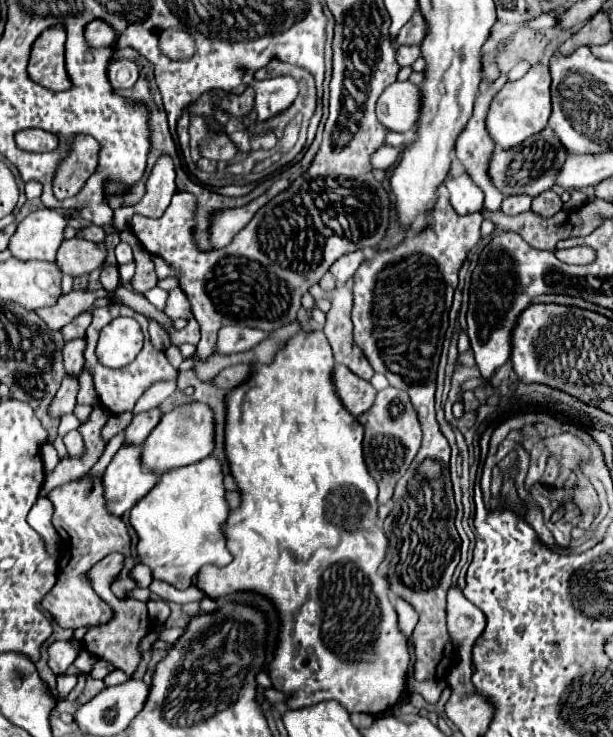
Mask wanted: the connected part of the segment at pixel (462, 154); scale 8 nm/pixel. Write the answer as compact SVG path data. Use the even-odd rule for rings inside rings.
M501 74L493 84L487 84L485 80L481 82L479 86L479 96L475 100L475 108L473 108L473 116L469 118L465 130L461 132L461 136L457 138L457 144L455 144L455 154L457 154L457 160L465 166L465 172L471 176L471 180L483 190L485 194L485 208L487 210L497 210L501 206L501 200L503 200L503 194L495 188L495 184L491 184L491 176L487 176L487 160L491 160L491 152L495 148L493 140L487 136L487 128L485 128L485 116L487 116L487 110L489 110L489 102L491 98L495 96L495 92L507 82L507 76Z

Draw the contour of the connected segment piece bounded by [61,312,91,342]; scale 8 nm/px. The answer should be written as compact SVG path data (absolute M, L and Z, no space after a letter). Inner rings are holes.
M83 312L83 314L75 316L75 320L71 320L67 326L61 328L61 334L63 334L65 342L75 340L79 336L85 336L85 330L87 330L89 324L91 324L91 314L89 312Z

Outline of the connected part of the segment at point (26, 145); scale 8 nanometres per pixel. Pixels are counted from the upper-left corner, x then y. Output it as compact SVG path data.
M31 128L31 130L17 132L15 142L19 144L21 150L27 150L27 152L51 152L53 138L55 138L55 134L51 134L51 132L45 132L41 128Z

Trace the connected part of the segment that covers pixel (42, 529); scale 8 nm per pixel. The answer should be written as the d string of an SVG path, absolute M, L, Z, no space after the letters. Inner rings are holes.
M39 498L37 504L31 508L27 520L35 528L35 532L43 538L47 552L51 556L55 556L57 546L59 546L59 534L55 532L53 524L51 524L51 516L53 516L53 504L47 498Z

